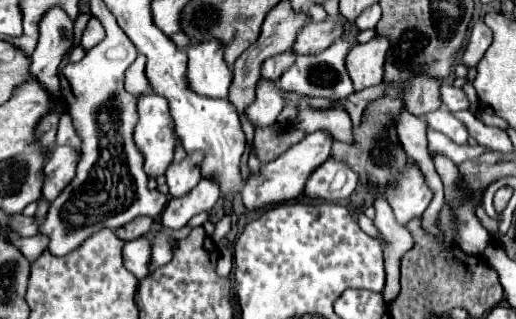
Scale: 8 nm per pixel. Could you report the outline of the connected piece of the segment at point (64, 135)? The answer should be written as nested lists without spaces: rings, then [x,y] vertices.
[[[67,112],[61,114],[59,128],[57,128],[57,136],[55,136],[55,144],[67,144],[67,146],[75,146],[77,150],[81,150],[81,142],[79,142],[79,138],[75,134],[71,116]]]

